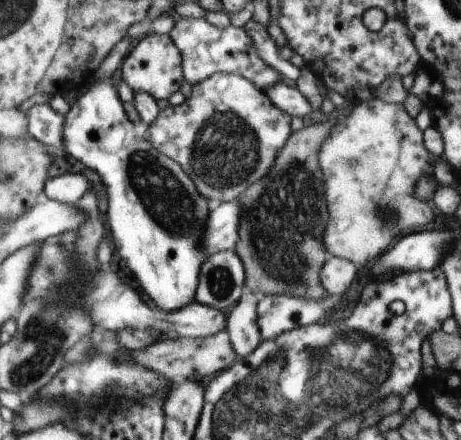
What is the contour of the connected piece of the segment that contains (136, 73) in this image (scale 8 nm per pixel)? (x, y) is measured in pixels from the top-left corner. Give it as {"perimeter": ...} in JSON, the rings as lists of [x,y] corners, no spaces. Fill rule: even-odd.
{"perimeter":[[[149,32],[133,42],[120,64],[117,77],[124,81],[134,94],[149,93],[151,97],[155,97],[155,100],[168,100],[173,93],[181,89],[185,80],[182,52],[170,34],[157,35]]]}

